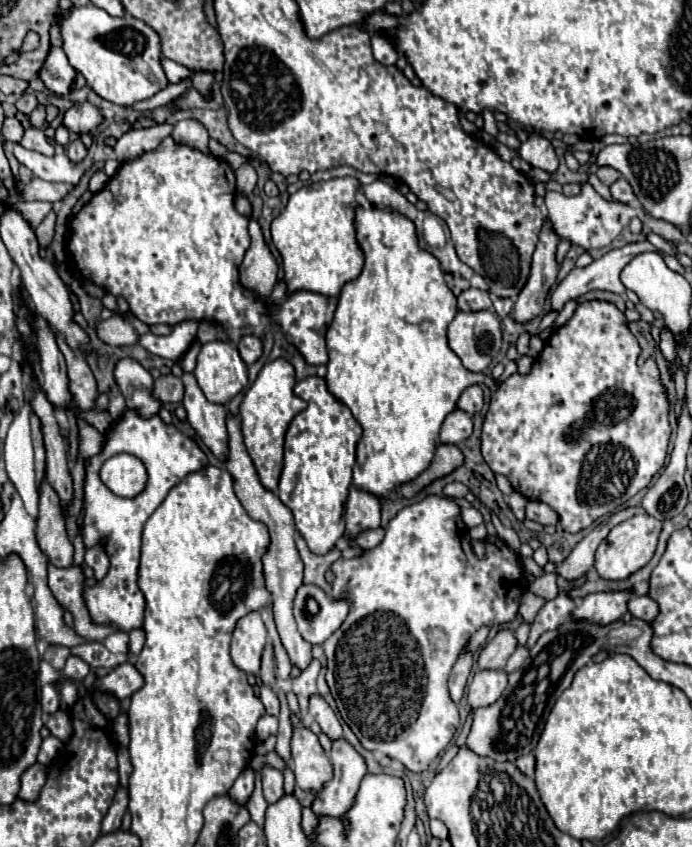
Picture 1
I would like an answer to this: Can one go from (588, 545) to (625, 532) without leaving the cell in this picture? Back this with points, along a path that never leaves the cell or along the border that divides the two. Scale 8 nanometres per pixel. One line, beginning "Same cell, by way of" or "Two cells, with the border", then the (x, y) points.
Two cells, with the border (594, 571), (596, 549), (608, 536), (608, 533), (616, 525), (631, 519), (634, 515), (644, 514), (645, 512)

